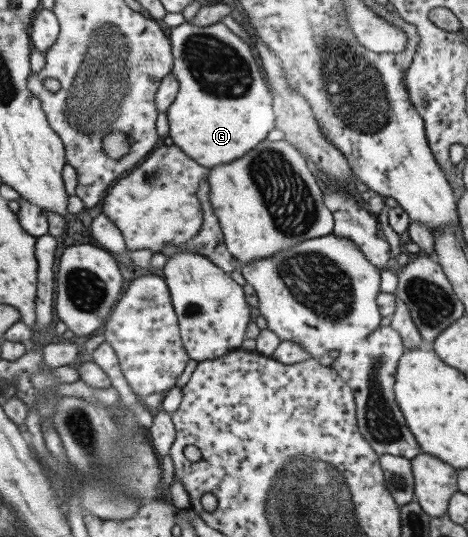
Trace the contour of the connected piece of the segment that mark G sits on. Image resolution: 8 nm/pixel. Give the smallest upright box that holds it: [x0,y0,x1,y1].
[165,21,274,169]

